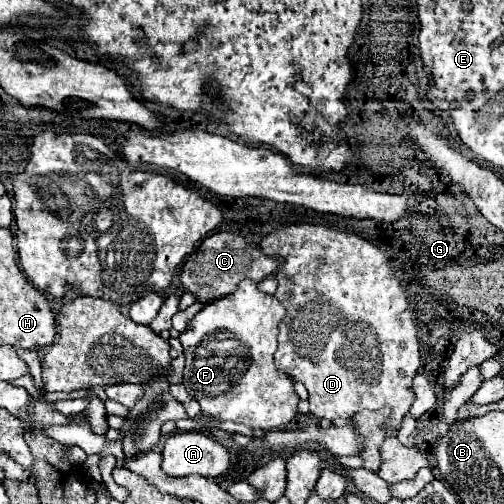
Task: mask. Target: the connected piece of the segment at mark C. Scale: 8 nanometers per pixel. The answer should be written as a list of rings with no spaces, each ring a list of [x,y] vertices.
[[[213,233],[183,263],[181,283],[187,291],[193,291],[197,299],[205,303],[205,301],[213,301],[213,297],[223,297],[225,293],[233,293],[241,277],[249,277],[251,281],[259,283],[267,275],[275,273],[279,265],[281,261],[277,257],[267,257],[265,253],[261,253],[261,249],[251,247],[249,243],[245,243],[241,237],[233,233]]]

